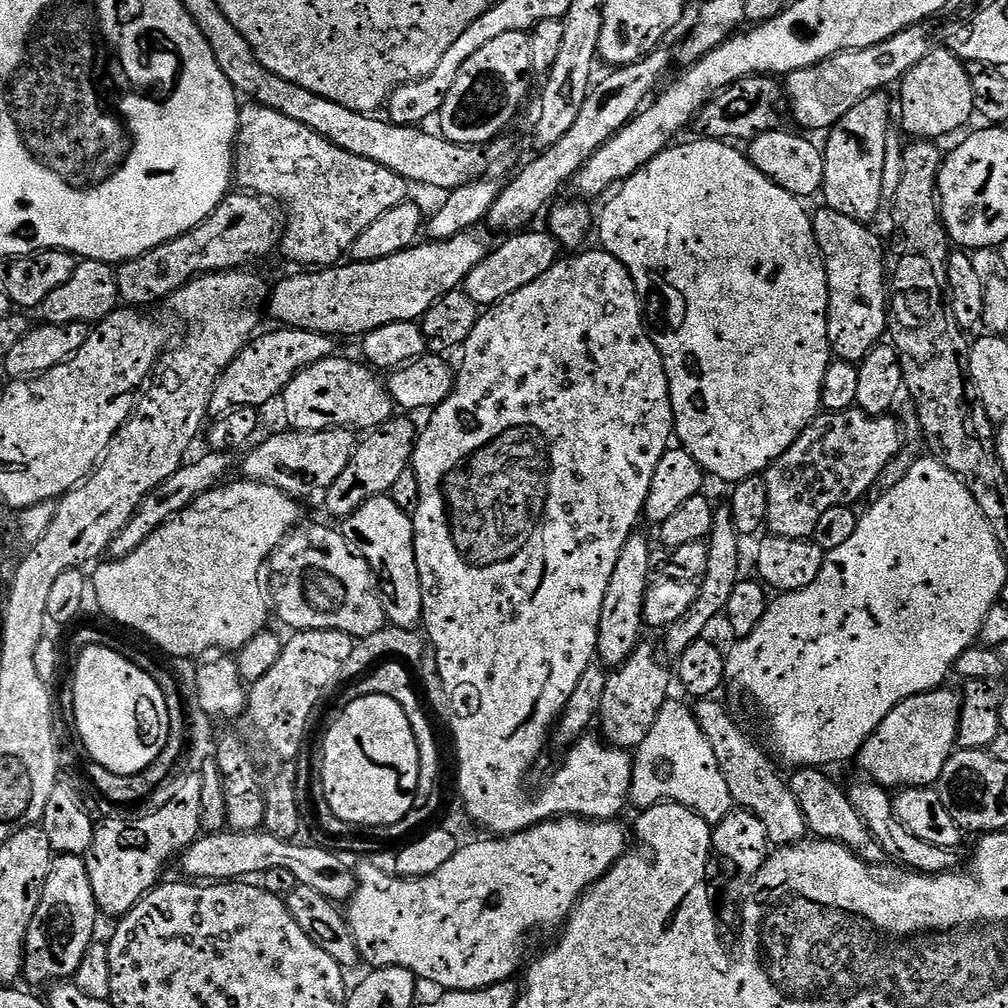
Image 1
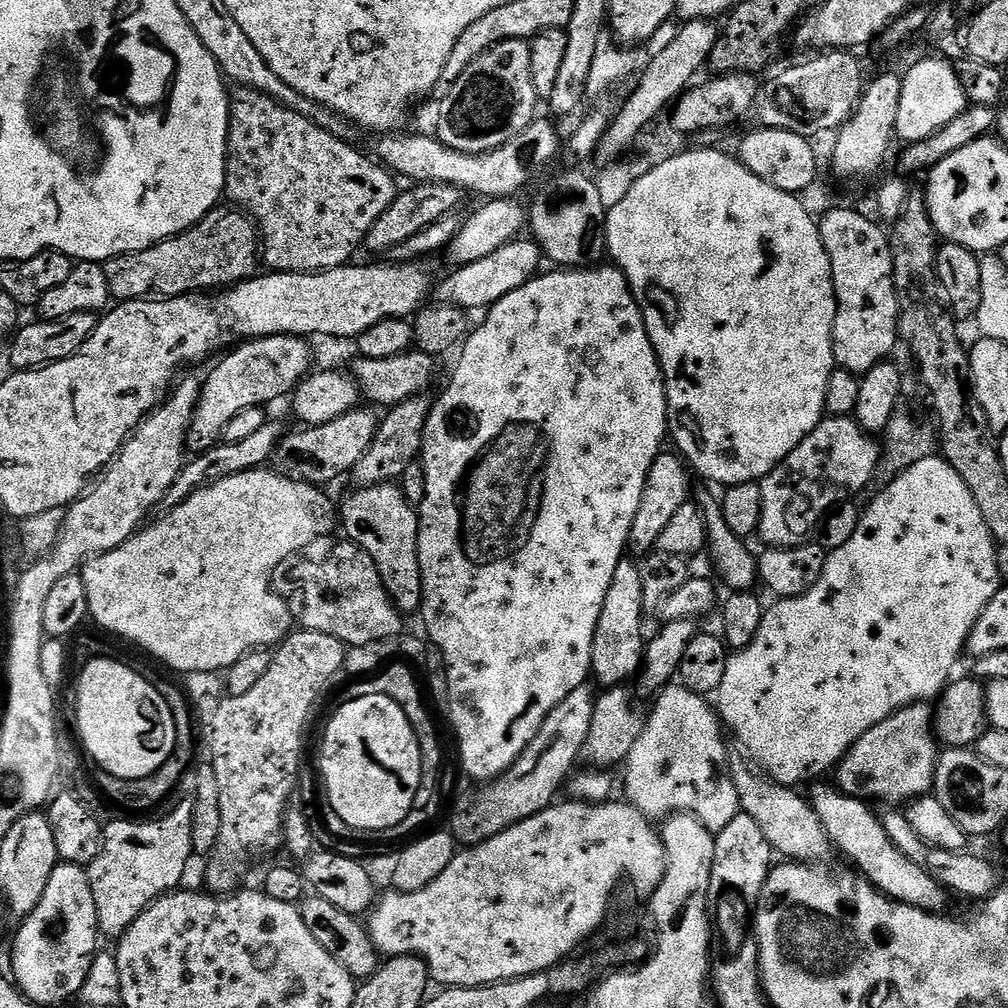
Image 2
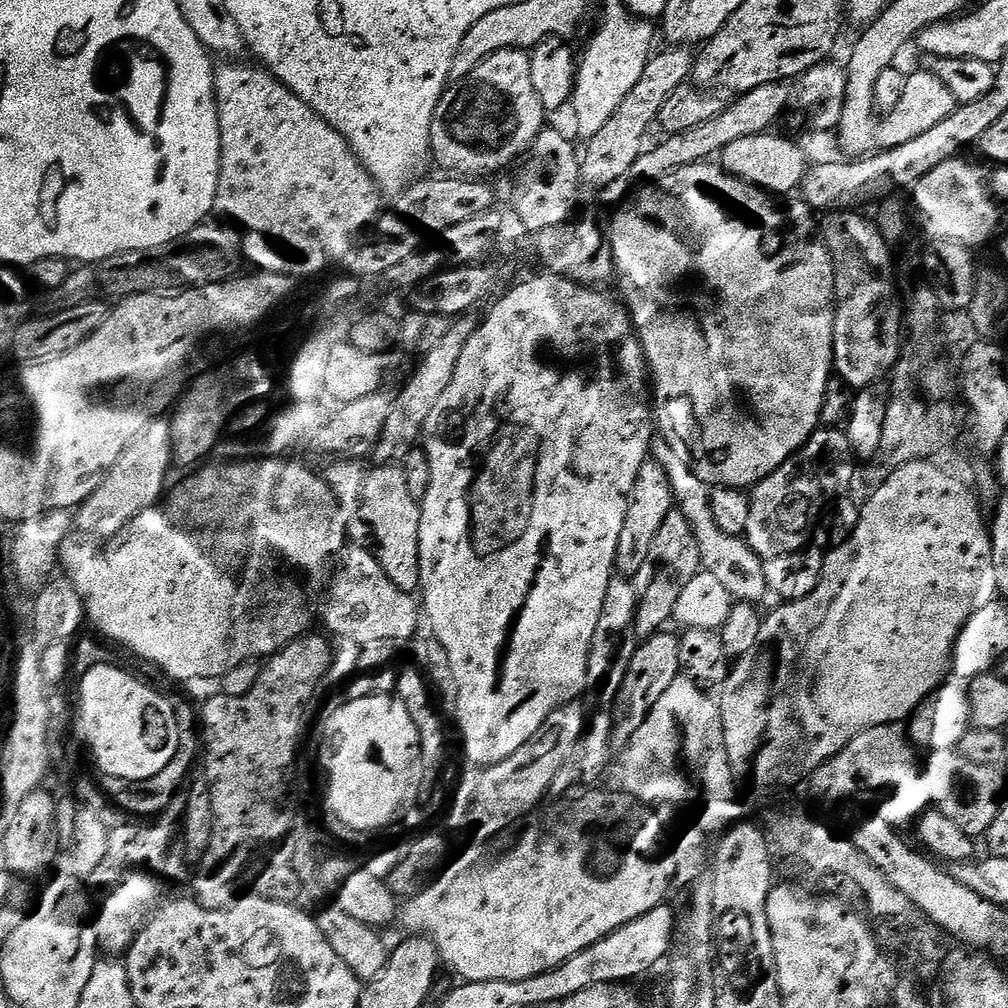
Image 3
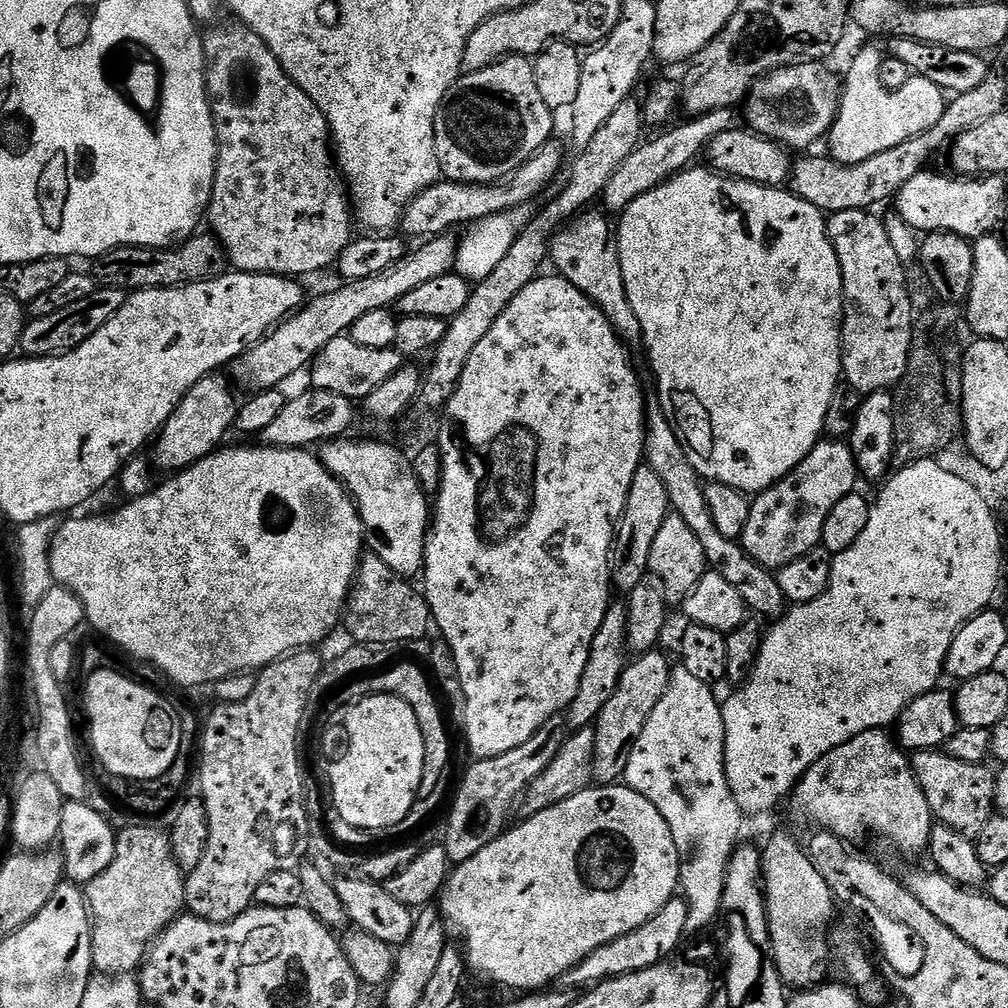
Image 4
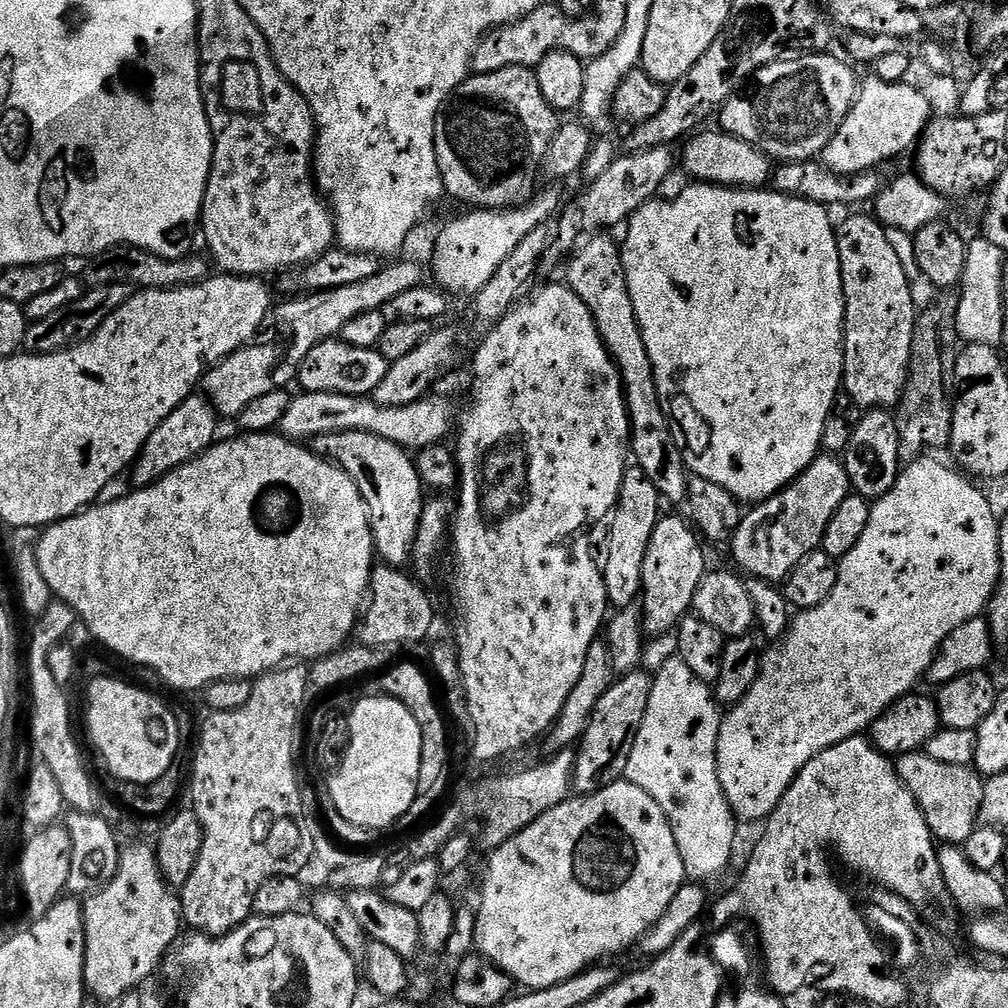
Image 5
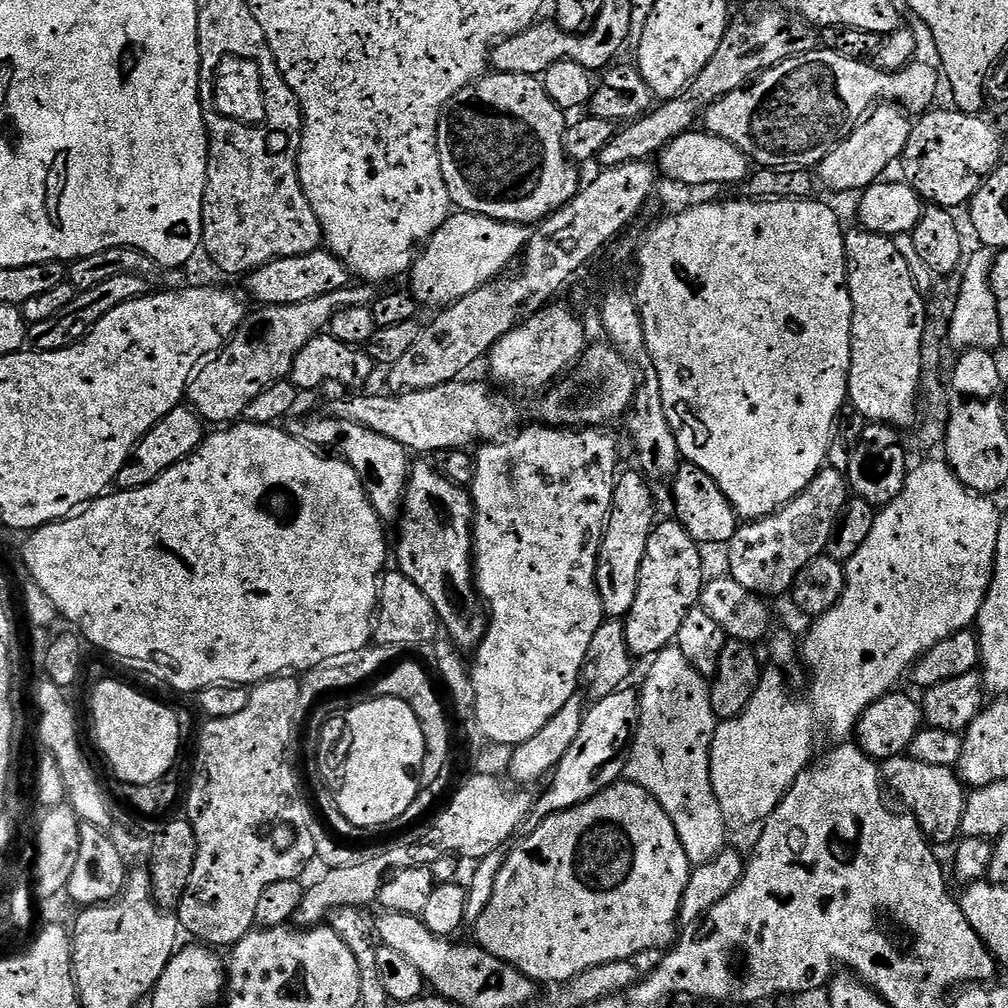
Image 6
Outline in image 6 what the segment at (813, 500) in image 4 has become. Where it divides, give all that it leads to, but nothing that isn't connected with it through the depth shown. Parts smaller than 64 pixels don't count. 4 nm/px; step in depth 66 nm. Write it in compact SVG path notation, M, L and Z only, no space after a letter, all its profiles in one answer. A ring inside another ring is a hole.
M831 466L821 468L806 490L786 502L777 512L760 520L741 523L726 546L727 575L738 582L738 586L746 586L746 590L761 598L787 597L802 566L827 553L830 530L834 530L834 522L848 499L850 489L845 473Z

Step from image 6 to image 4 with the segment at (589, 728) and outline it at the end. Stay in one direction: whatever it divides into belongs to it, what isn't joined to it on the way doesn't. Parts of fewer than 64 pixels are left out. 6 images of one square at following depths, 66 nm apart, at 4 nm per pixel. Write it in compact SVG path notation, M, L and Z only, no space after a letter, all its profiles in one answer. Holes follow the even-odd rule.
M653 650L635 657L624 668L622 678L610 694L610 702L602 706L595 722L596 753L592 763L592 779L597 785L617 783L626 770L626 762L630 762L630 750L634 750L634 742L638 742L638 734L642 734L642 726L646 726L646 718L654 714L654 706L666 694L666 686L672 677L674 664L660 653Z

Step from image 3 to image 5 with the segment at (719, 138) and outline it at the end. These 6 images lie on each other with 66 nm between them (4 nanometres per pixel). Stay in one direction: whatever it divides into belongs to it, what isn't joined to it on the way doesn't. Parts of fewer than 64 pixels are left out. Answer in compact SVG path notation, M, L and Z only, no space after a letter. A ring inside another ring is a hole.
M671 147L651 148L641 152L628 152L617 155L616 161L602 174L591 181L592 184L584 192L580 200L580 212L576 208L565 207L559 217L560 224L555 225L555 251L571 253L577 247L580 236L580 216L584 224L592 230L612 230L628 221L641 206L657 195L656 192L668 180L672 167L677 167L678 156L672 153ZM568 208L568 209L567 209ZM564 216L564 217L563 217ZM580 236L580 237L579 237ZM577 239L577 240L576 240Z

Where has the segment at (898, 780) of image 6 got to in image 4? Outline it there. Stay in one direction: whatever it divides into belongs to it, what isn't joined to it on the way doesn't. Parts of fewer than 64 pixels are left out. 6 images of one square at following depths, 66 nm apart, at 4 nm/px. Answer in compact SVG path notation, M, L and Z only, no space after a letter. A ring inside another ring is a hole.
M944 750L913 752L910 759L933 817L947 828L961 832L963 836L979 836L982 826L986 826L996 808L996 778L993 769L988 769L984 764L958 762L958 758L950 758Z

